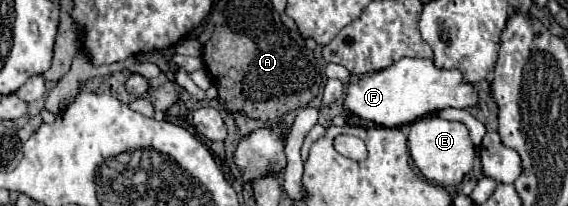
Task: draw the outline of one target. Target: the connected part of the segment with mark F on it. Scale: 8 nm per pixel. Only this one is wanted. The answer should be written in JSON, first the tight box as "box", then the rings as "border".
{"box":[344,57,476,127],"border":[[[404,57],[394,65],[366,73],[346,87],[344,109],[352,111],[354,115],[374,121],[382,127],[402,127],[408,125],[424,115],[432,115],[446,107],[464,109],[476,103],[476,91],[472,85],[462,83],[462,75],[458,69],[444,71],[436,69],[432,59],[410,59]]]}

